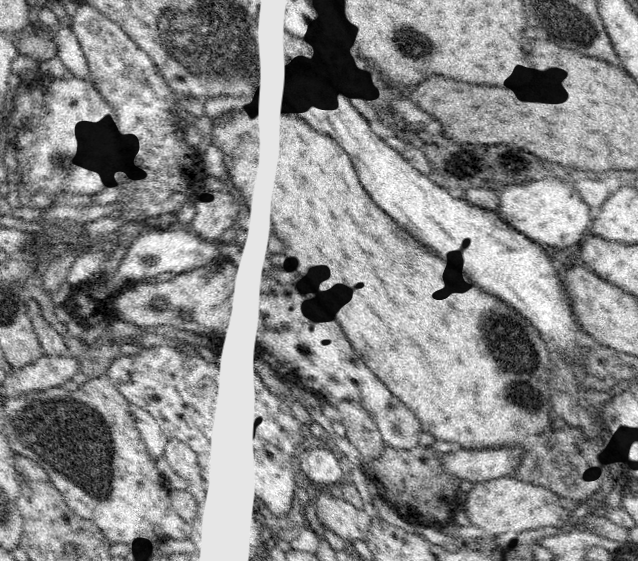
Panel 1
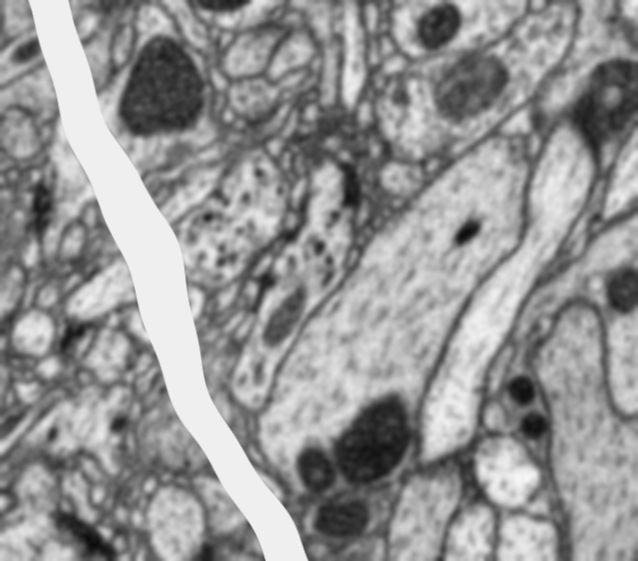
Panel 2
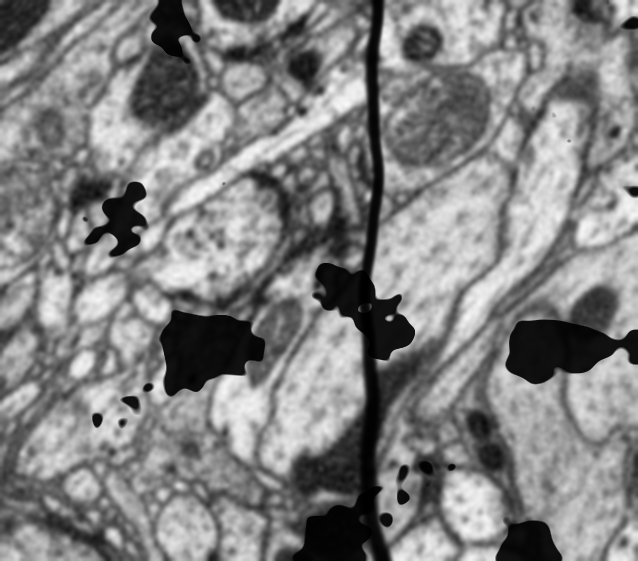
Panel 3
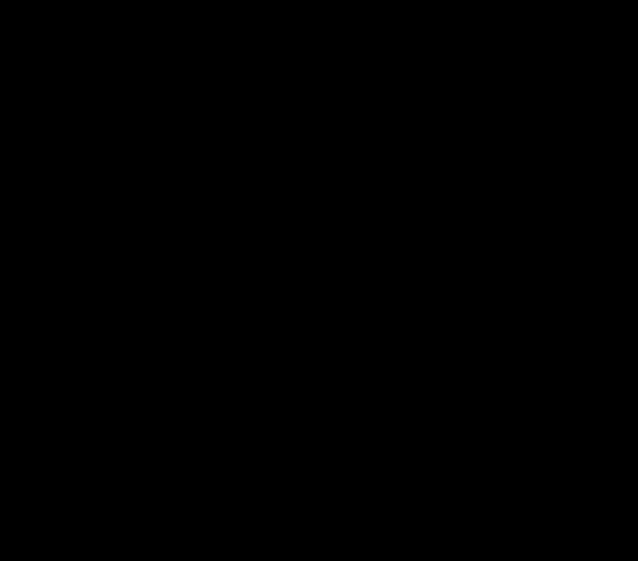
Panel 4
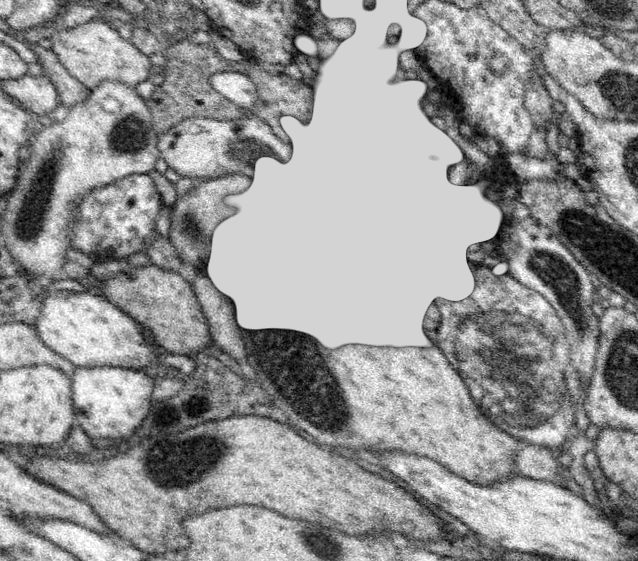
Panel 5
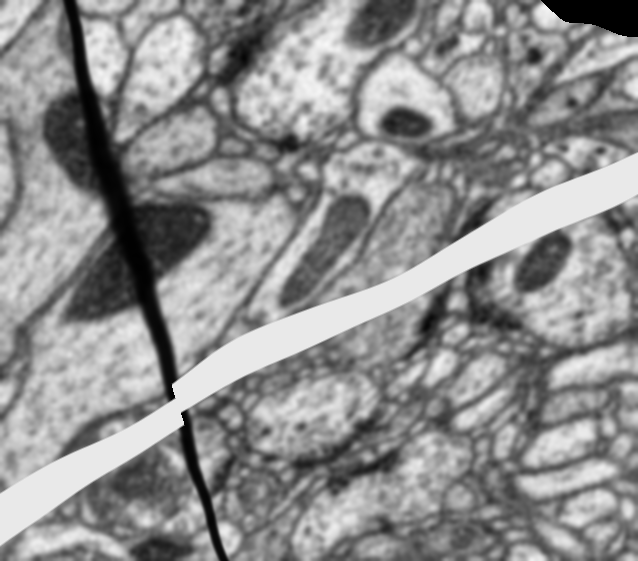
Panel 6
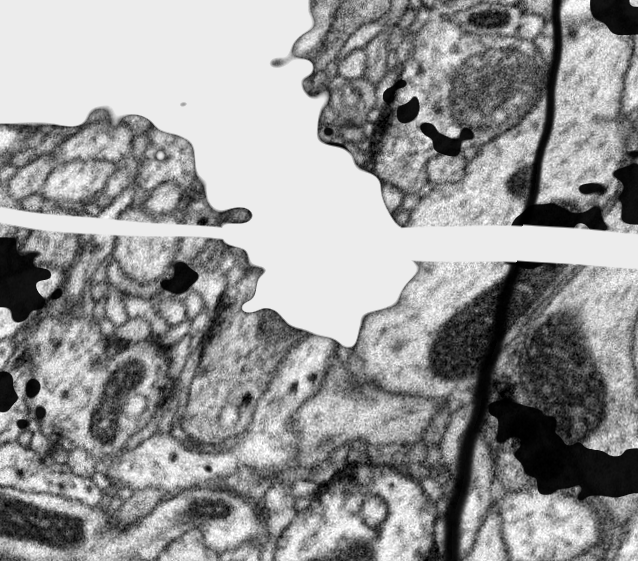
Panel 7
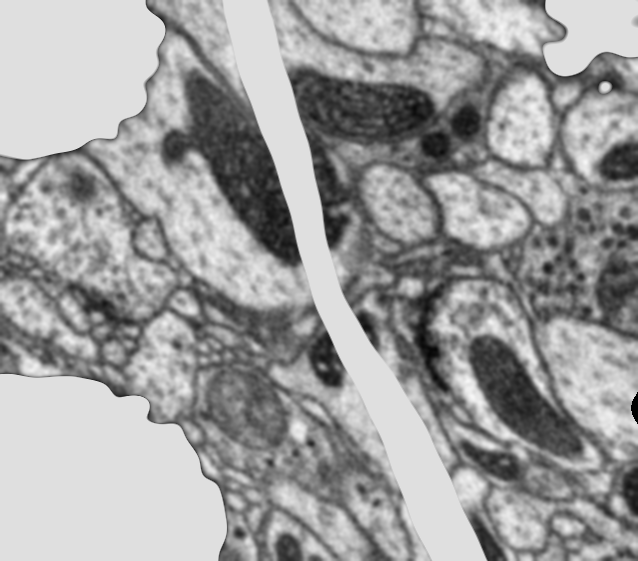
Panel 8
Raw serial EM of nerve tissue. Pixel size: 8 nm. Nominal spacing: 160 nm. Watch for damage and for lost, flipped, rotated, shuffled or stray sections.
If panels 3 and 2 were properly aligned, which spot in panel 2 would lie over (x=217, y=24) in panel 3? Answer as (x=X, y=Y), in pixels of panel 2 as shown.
(x=204, y=8)

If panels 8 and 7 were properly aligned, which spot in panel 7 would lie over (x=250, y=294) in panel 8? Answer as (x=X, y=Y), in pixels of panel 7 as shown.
(x=404, y=306)

